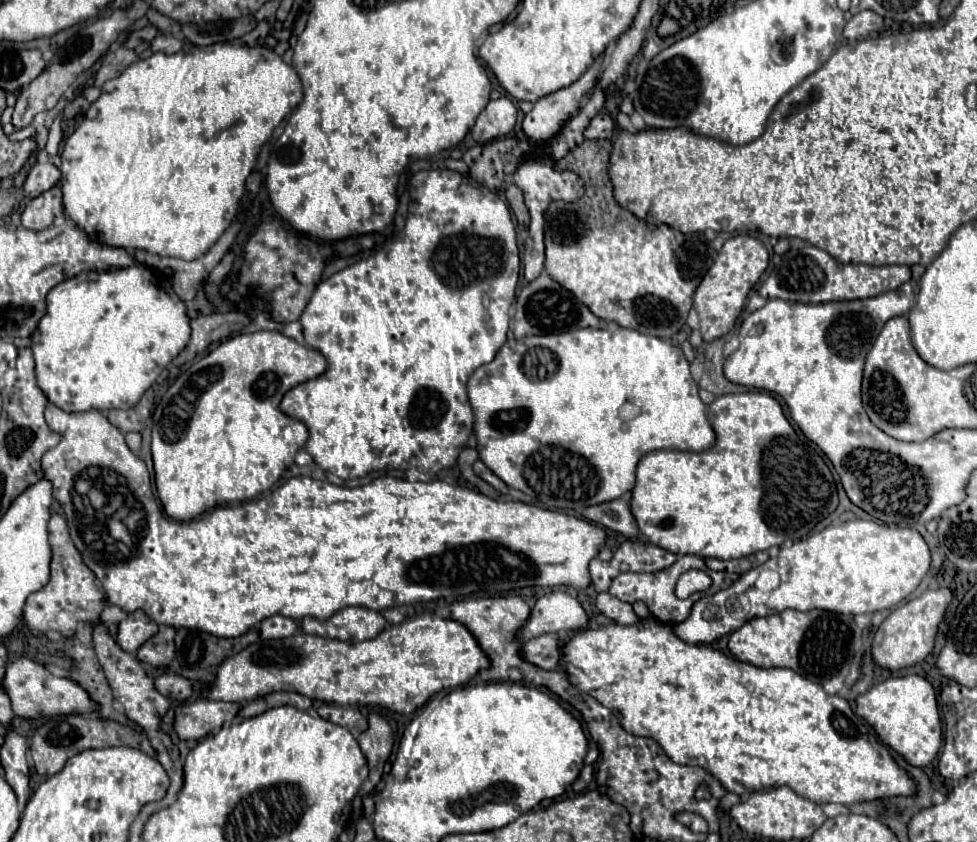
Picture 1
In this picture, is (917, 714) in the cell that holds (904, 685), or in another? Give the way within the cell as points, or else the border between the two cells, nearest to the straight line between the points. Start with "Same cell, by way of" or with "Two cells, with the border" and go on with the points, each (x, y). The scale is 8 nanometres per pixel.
Same cell, by way of (918, 699)

